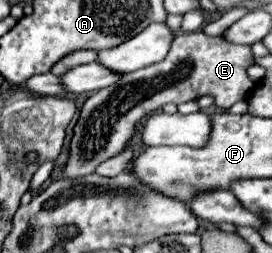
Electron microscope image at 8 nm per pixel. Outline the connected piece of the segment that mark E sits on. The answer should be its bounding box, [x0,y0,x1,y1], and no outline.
[66,31,254,177]

